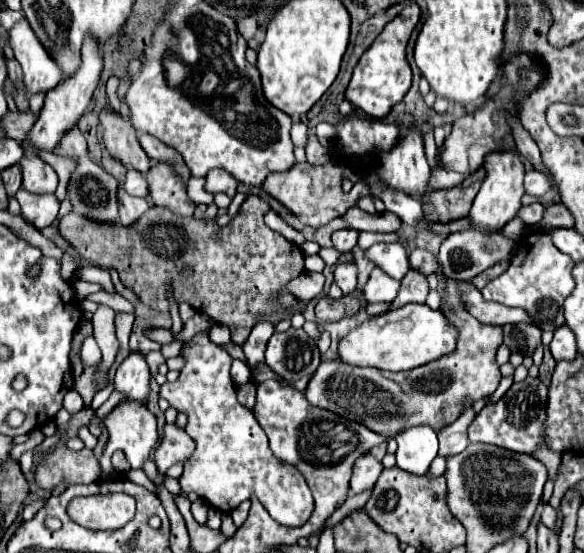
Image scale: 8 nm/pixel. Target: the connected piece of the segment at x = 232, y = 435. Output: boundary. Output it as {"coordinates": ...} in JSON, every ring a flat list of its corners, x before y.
{"coordinates":[[199,332,181,352,187,362,181,370,181,376,177,382,167,382,161,386,161,396,177,410,185,410,189,416,189,422,185,426,187,434,195,440,193,454,185,460,185,470,179,478,181,492,189,494,195,492,199,498,205,498,211,502,211,506,219,508,221,512,235,510,243,500,249,500,251,496,257,496,259,502,265,506,265,510,283,526,303,526,305,520,313,512,313,496,311,490,303,478,303,474,293,466,285,464,279,458,273,456,267,444,267,436,261,430,259,422,255,420,253,412,245,406,241,406,235,398,235,384,229,376,229,368,233,358,217,344,213,344,207,338,207,332]]}

